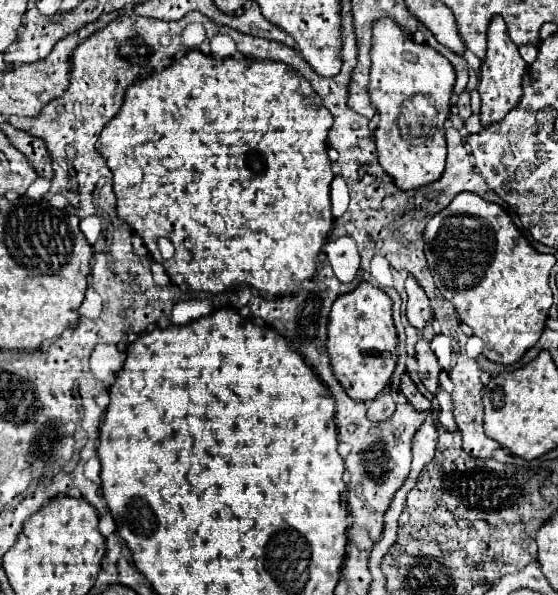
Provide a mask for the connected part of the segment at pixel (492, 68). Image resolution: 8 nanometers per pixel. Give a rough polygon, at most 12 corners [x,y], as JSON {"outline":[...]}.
{"outline":[[501,16],[481,62],[481,124],[515,108],[527,64]]}

